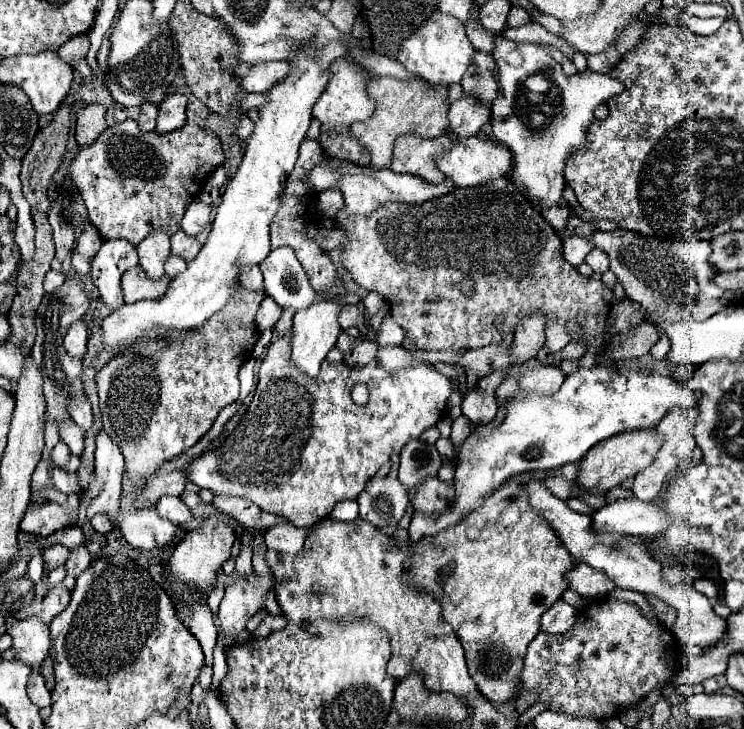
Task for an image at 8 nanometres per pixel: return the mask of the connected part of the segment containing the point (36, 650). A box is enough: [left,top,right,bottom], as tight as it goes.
[9,617,51,665]

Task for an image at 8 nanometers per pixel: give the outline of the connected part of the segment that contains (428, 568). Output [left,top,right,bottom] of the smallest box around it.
[405,483,583,703]

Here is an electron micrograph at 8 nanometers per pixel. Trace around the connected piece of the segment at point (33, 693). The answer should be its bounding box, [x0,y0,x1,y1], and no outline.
[27,673,51,709]

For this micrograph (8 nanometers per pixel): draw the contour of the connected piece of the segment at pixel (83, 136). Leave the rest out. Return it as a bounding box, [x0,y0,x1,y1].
[75,105,107,147]

